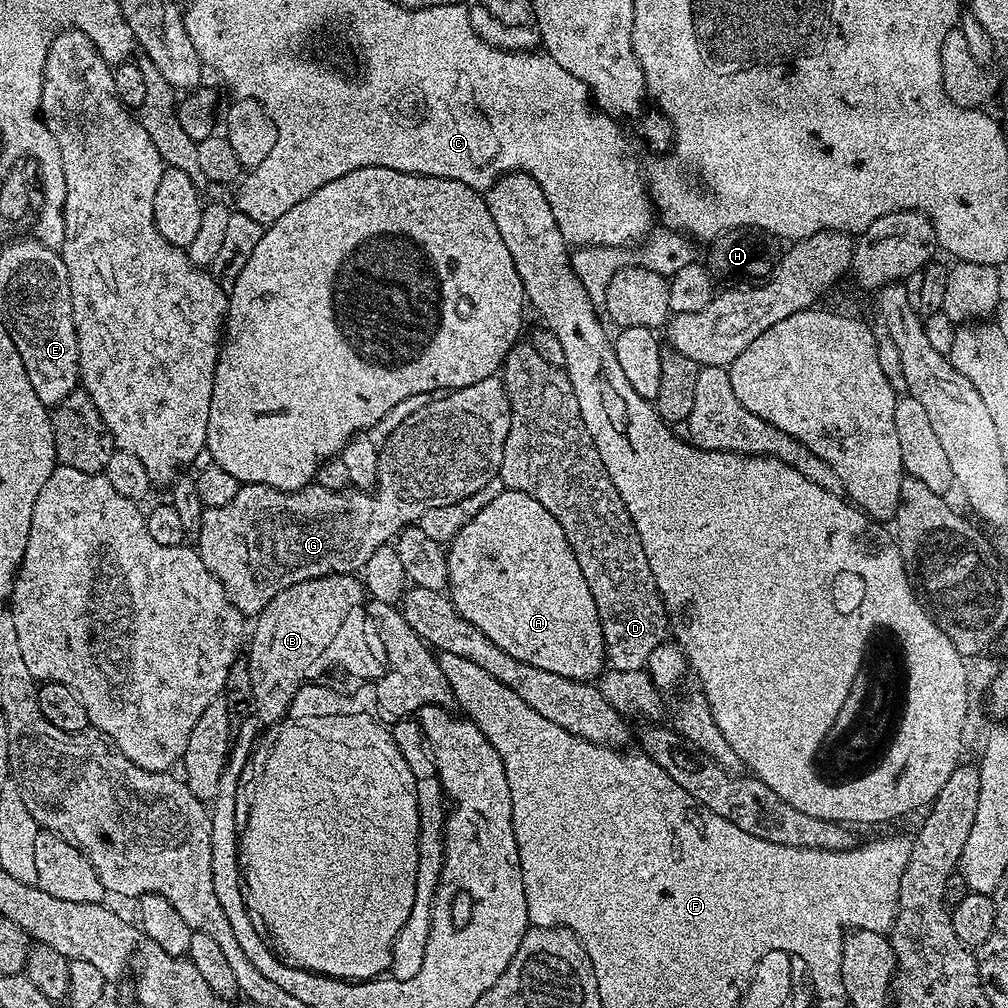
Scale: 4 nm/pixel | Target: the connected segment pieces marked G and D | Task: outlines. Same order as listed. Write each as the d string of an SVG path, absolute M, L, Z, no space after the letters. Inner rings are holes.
M499 375L437 395L422 410L410 414L387 433L384 444L379 447L374 494L368 490L335 492L315 482L296 492L283 492L265 484L246 484L238 490L240 520L232 520L230 502L205 508L196 541L197 552L203 565L222 582L232 605L245 618L255 618L282 590L323 576L359 573L374 550L395 541L401 530L415 525L426 510L450 506L462 502L462 498L470 498L470 494L478 494L486 482L500 475L503 442L511 421L510 402Z
M582 416L578 417L578 422L578 434L582 434L578 460L572 468L572 478L564 478L562 482L566 484L566 492L562 494L564 500L560 508L550 508L549 511L562 526L590 594L594 597L599 621L602 622L605 659L609 667L640 670L647 665L654 647L667 637L667 612L633 519L606 474L605 464L586 430Z

